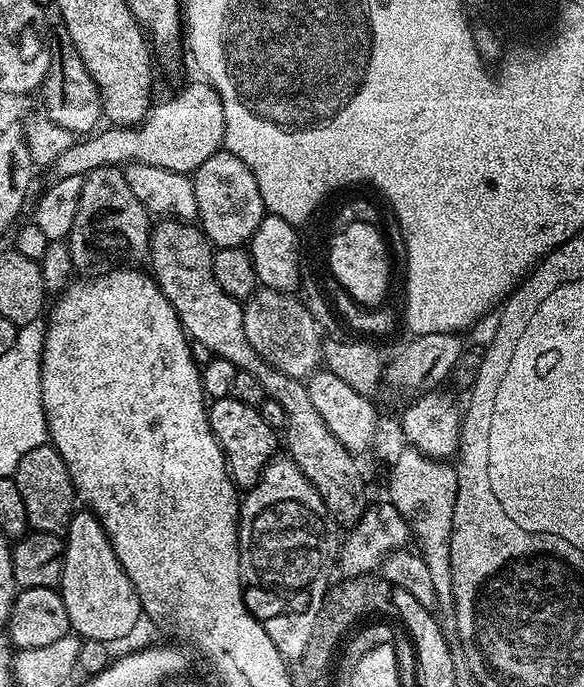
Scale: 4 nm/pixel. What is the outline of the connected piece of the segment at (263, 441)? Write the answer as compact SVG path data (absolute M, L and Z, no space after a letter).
M231 395L211 401L208 408L208 424L212 428L212 433L216 435L220 448L224 451L224 461L228 463L228 475L232 483L240 490L253 488L260 481L261 472L277 455L277 429L266 426L257 409L242 403L241 400L233 400Z

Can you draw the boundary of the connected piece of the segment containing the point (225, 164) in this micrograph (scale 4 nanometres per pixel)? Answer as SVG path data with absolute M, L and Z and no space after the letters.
M227 150L215 152L192 174L198 206L198 227L209 245L239 248L247 245L266 215L253 172Z

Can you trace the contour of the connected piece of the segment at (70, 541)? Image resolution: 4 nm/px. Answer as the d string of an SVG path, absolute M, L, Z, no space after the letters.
M80 510L72 517L66 533L64 573L58 591L66 602L71 631L84 640L115 642L130 635L142 620L138 594L118 562L100 520L91 511Z

